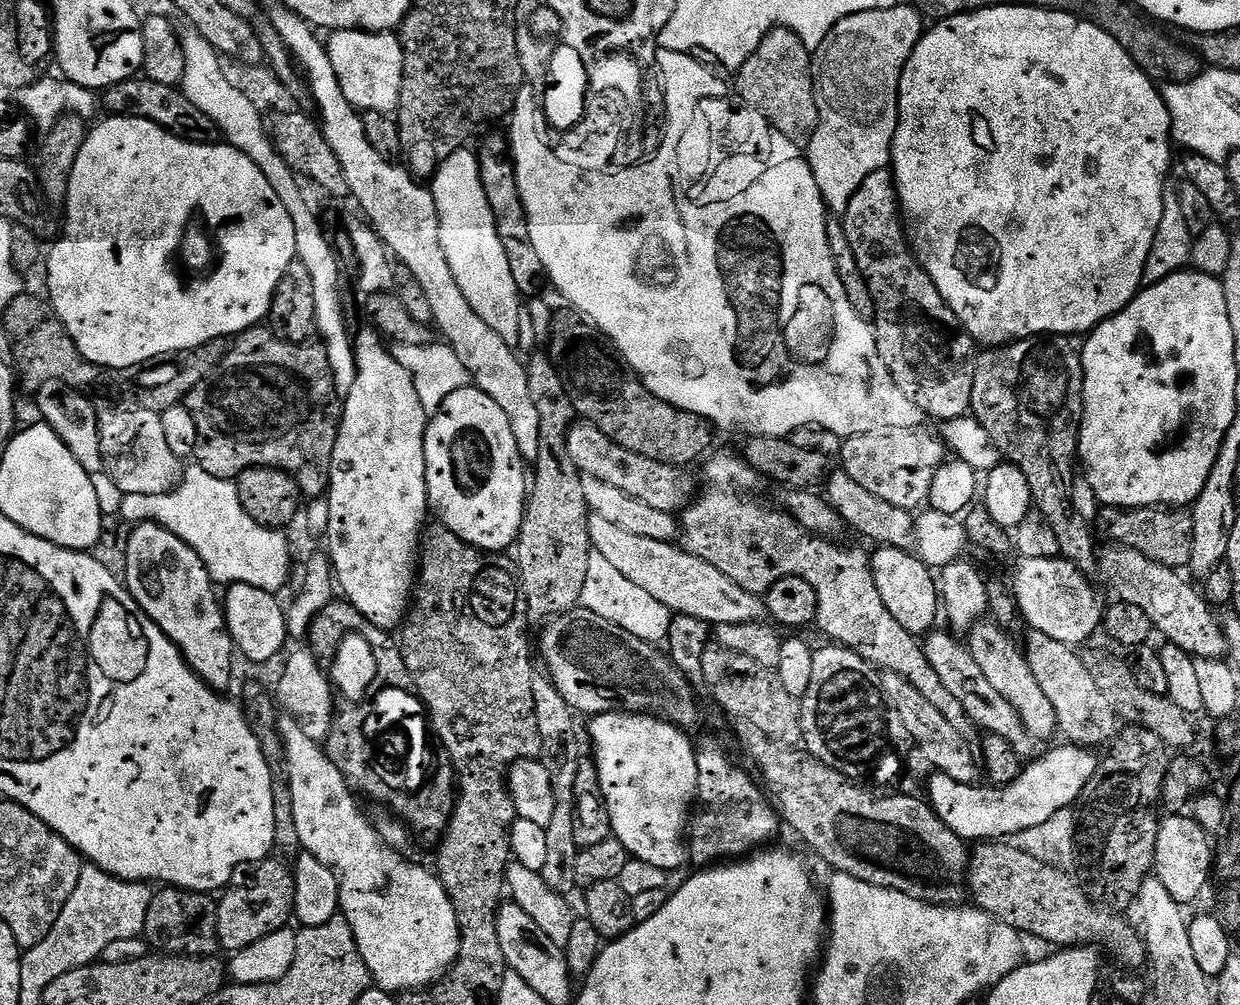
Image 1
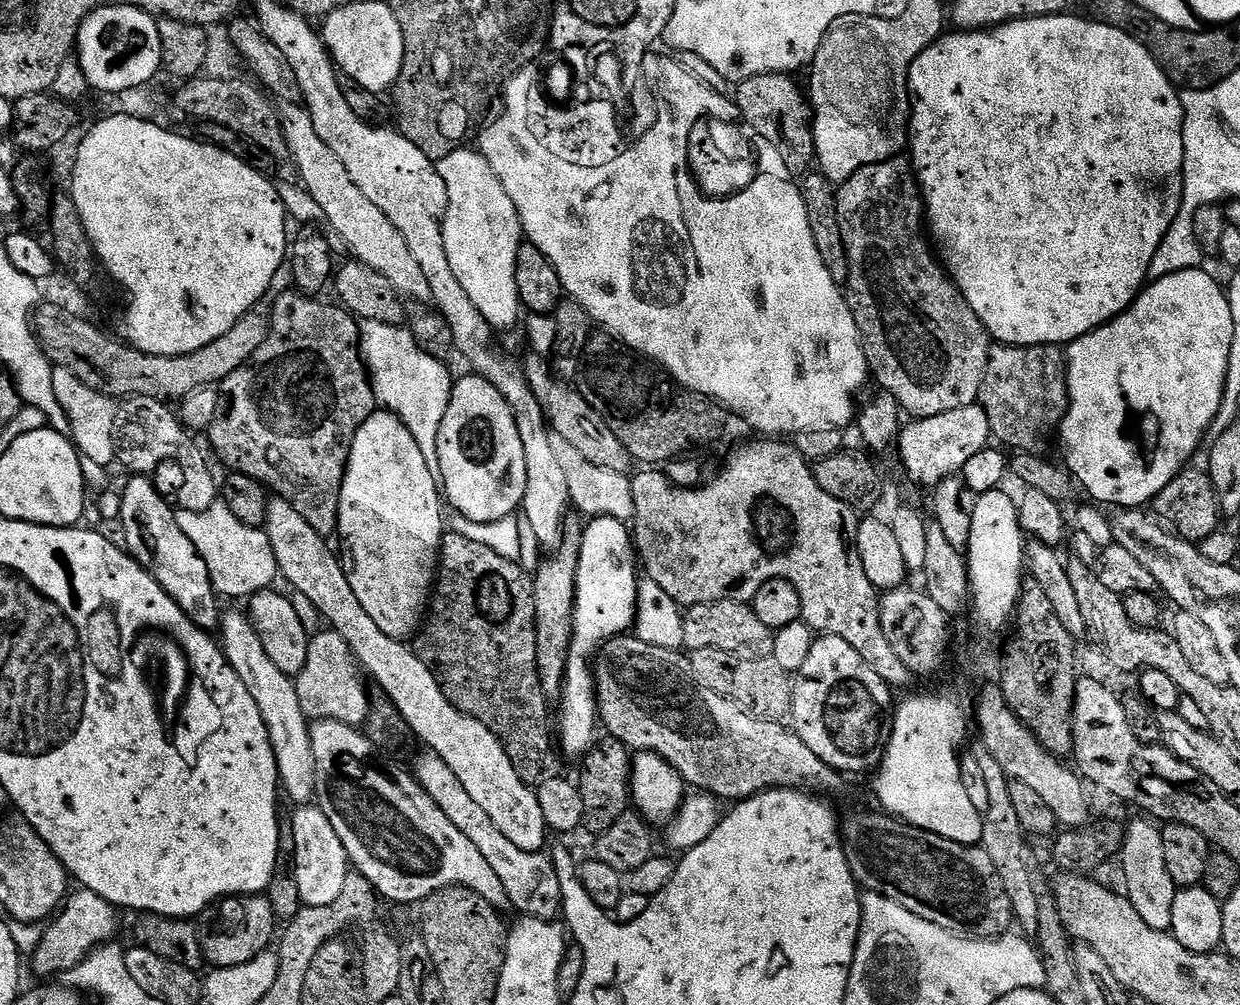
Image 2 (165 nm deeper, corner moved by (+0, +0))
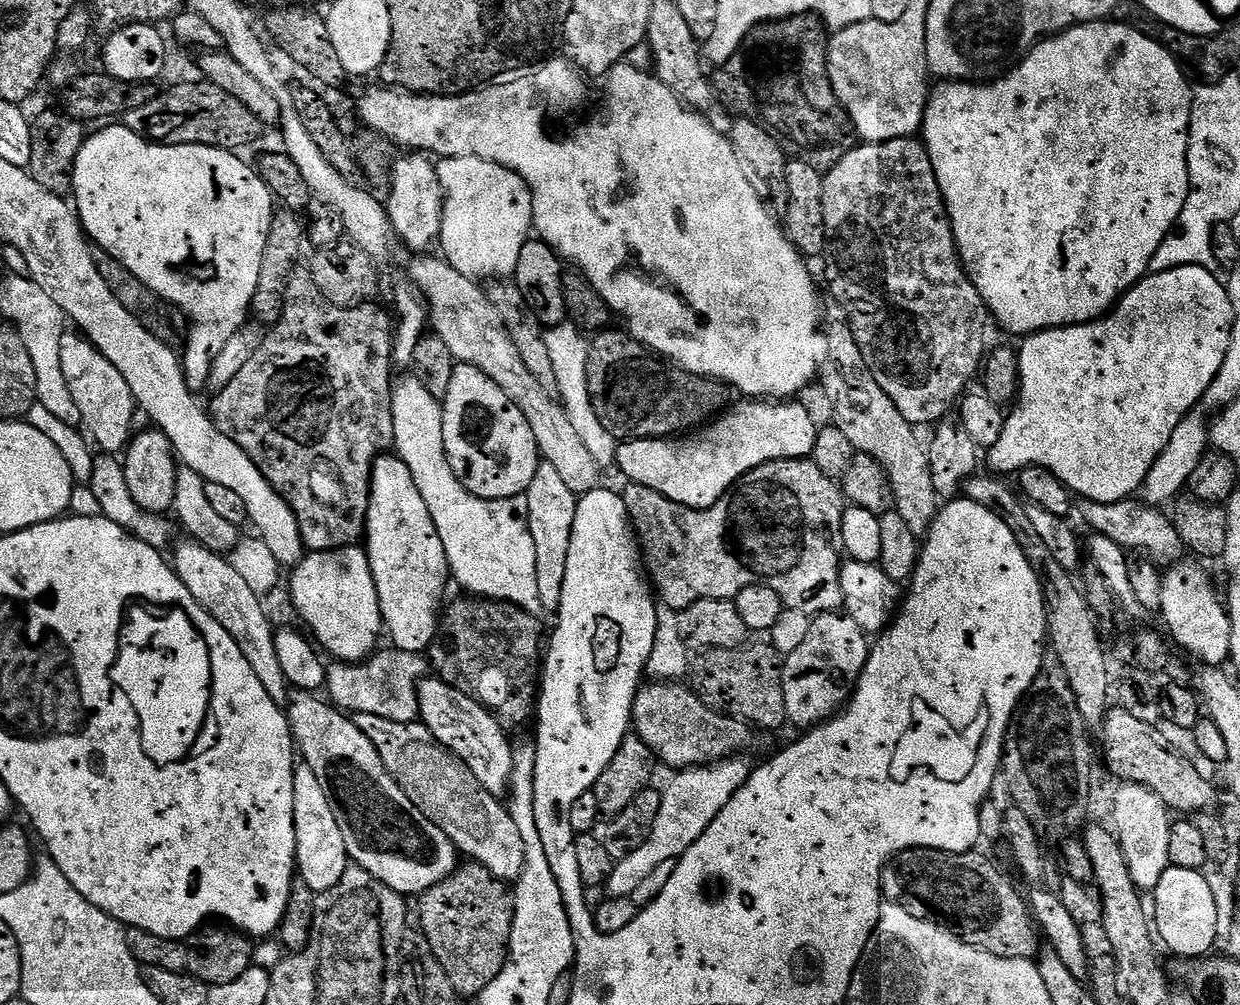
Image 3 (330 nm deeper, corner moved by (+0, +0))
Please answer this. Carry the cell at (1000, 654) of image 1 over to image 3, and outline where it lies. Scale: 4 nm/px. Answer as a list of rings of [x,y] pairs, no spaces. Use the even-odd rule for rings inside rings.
[[[841,320],[823,325],[822,348],[826,355],[818,369],[818,384],[824,387],[824,396],[832,407],[831,423],[850,438],[859,455],[873,456],[882,470],[886,470],[894,490],[894,511],[914,535],[923,538],[928,535],[938,511],[925,445],[916,437],[914,425],[902,418],[898,406],[890,402],[886,390],[882,390],[874,374],[870,374],[870,366],[866,366],[866,358],[862,358],[862,350],[858,350],[851,323]]]

